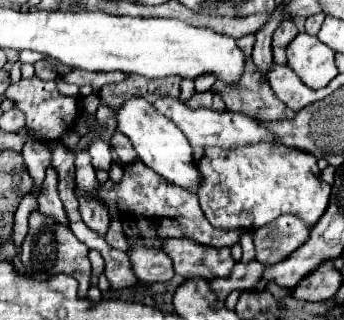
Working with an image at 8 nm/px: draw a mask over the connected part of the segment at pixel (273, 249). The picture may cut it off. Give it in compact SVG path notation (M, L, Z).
M281 216L275 222L253 232L253 244L257 260L263 264L277 264L285 260L293 250L305 244L309 238L307 226L297 216Z

